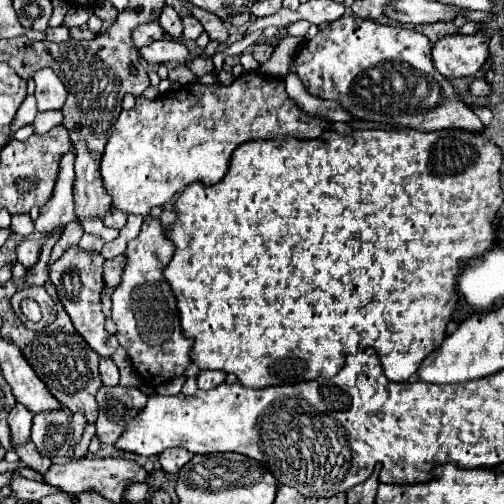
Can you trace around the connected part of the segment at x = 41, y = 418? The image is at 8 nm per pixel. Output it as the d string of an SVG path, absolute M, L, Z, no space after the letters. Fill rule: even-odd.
M58 411L58 413L36 415L30 439L38 447L38 451L46 457L68 455L72 439L70 439L66 413Z

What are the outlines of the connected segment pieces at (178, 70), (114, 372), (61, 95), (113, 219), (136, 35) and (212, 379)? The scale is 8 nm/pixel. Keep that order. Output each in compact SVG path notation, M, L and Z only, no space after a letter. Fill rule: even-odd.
M178 65L178 67L170 69L170 71L168 71L168 79L170 79L170 81L176 81L176 83L182 83L182 85L196 81L194 75L192 75L184 65Z
M102 359L100 361L100 375L102 375L102 381L106 387L114 387L118 385L118 379L120 379L120 373L118 373L118 367L112 359Z
M48 67L40 69L34 75L36 81L36 101L38 101L38 109L40 111L48 111L48 109L62 109L64 101L66 101L66 87L64 83L58 79L58 75Z
M110 211L102 221L104 221L104 225L108 225L108 227L122 229L122 227L126 225L126 215L120 213L120 211Z
M150 21L150 23L144 23L144 25L138 25L134 31L132 31L132 39L134 39L134 45L138 49L146 47L148 43L156 41L156 39L162 39L164 37L164 29L160 27L158 21Z
M200 371L198 387L200 389L212 389L212 387L224 383L224 379L226 379L224 371Z

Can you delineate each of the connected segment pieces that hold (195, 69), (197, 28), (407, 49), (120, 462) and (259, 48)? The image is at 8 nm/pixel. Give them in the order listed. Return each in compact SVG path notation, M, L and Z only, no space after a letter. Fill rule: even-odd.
M196 57L196 59L192 59L192 61L186 61L184 65L186 65L188 69L192 69L192 73L196 75L196 79L200 79L202 75L206 75L206 73L210 73L210 71L214 69L212 59L202 59L202 57Z
M188 15L188 17L184 17L182 21L184 21L184 33L182 33L184 39L198 39L198 37L202 35L204 27L200 25L198 19L194 19L192 15Z
M340 17L300 47L294 57L294 73L310 95L338 101L352 117L362 121L402 125L418 131L482 131L484 125L462 103L456 87L432 67L430 49L428 37L414 29Z
M84 457L84 459L78 459L78 461L64 463L64 465L54 463L44 477L46 477L46 483L50 483L58 489L64 489L66 493L74 495L74 493L80 493L80 491L96 489L106 499L112 499L114 503L120 503L124 489L134 481L144 481L146 471L136 461L124 459L124 457Z
M260 43L254 47L254 59L258 61L258 65L262 65L264 61L268 61L268 57L272 55L272 45L270 43Z

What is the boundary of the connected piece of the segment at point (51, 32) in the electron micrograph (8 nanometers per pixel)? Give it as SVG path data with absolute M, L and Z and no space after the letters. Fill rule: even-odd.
M66 25L54 27L54 29L46 29L46 39L54 41L54 43L66 43L70 41L70 29Z

